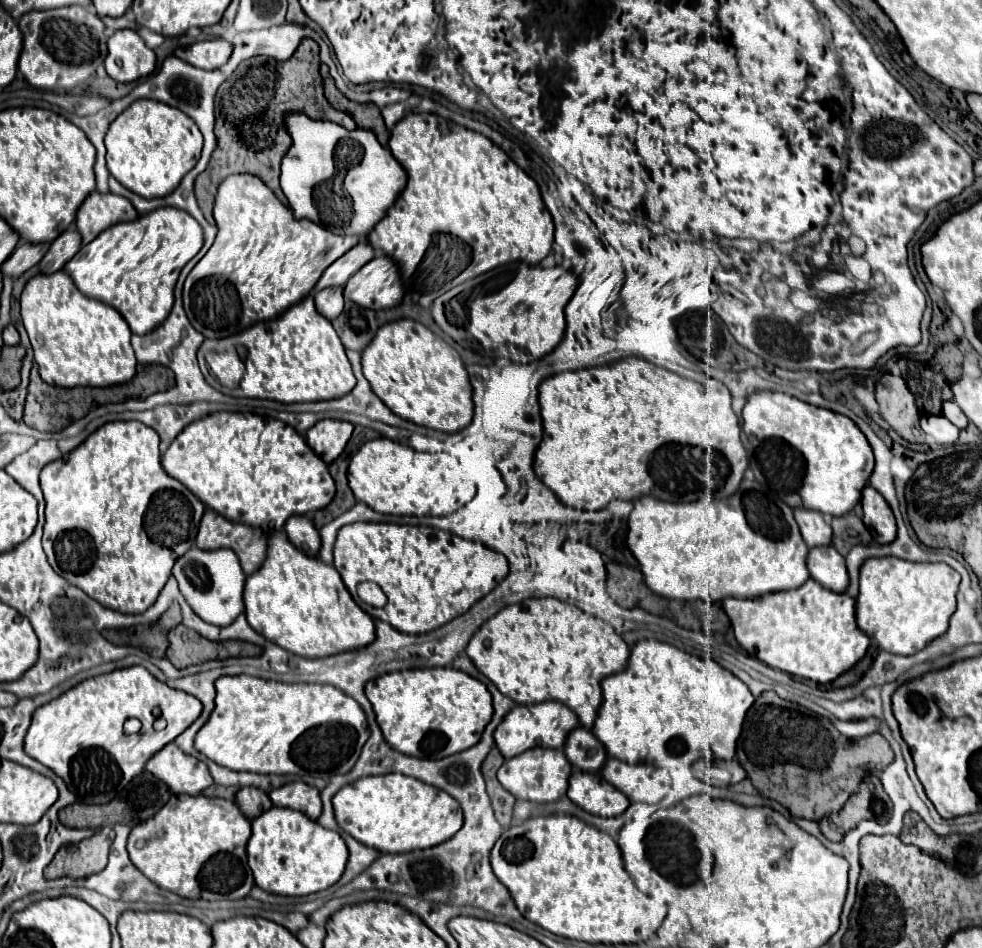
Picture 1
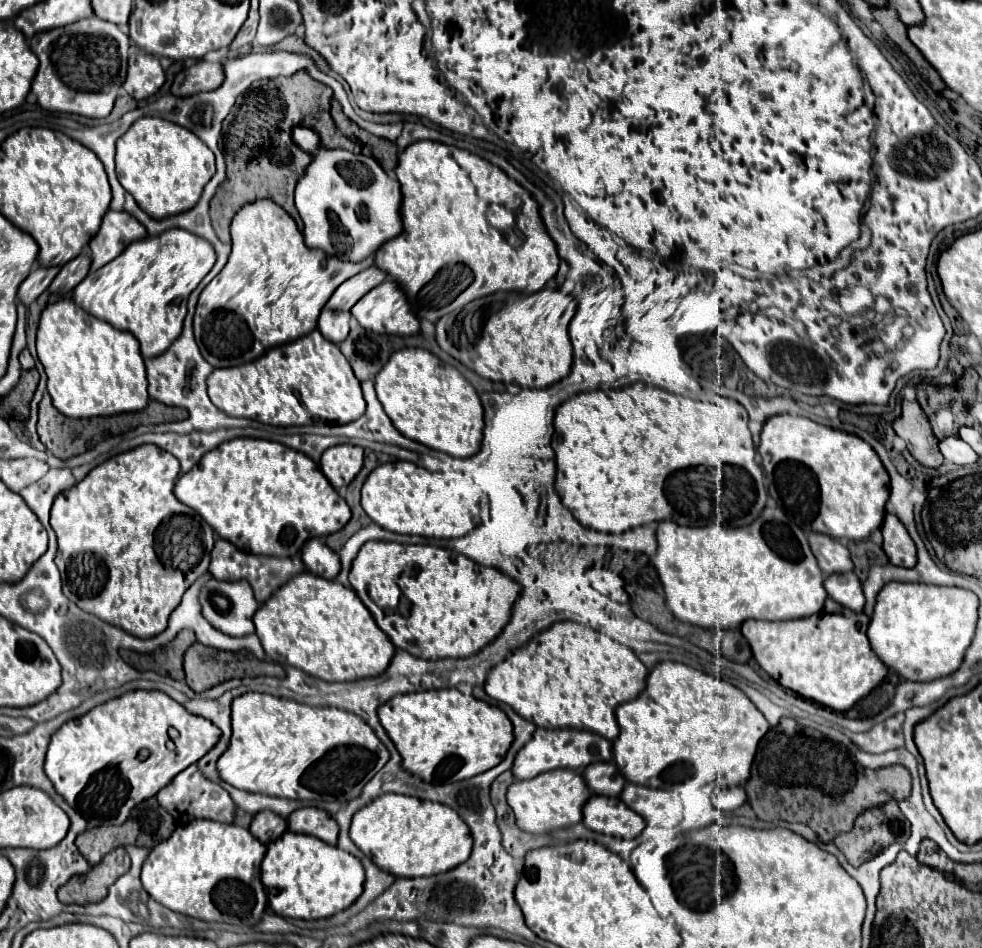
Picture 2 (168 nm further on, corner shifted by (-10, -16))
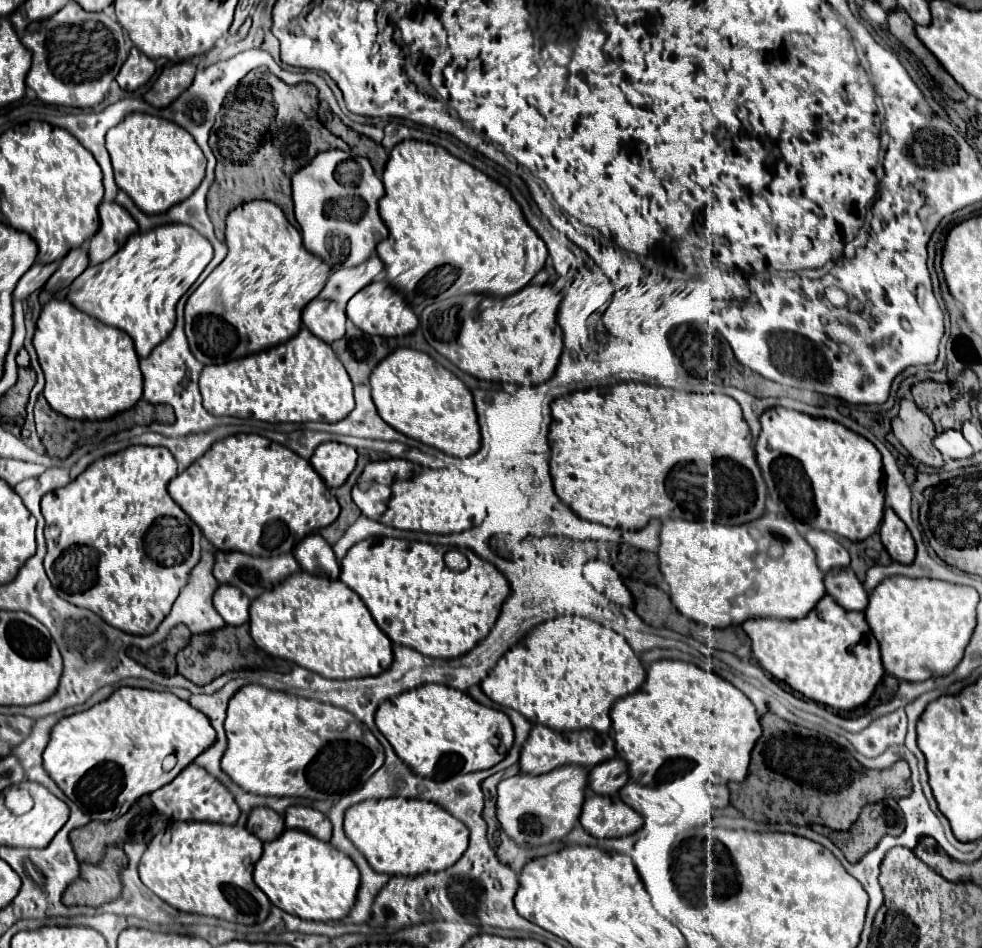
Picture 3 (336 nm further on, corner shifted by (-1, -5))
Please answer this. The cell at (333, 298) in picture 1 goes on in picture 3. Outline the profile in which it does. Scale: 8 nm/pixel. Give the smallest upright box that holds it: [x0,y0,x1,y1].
[302,299,346,343]

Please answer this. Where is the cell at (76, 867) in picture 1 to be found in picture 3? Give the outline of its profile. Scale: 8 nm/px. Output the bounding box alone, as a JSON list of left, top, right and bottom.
[62,845,128,907]

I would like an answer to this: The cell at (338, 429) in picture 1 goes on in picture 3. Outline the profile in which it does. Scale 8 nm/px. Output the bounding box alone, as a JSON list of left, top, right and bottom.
[310,443,356,487]

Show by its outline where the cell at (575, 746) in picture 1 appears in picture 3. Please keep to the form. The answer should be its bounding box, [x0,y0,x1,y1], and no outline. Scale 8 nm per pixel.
[588,757,628,795]

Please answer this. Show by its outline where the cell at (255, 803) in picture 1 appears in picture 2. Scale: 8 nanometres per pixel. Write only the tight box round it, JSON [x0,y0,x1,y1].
[249,810,287,844]

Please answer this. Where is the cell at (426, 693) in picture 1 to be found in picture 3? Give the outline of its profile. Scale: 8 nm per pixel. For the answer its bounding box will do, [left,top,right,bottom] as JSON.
[376,683,514,781]

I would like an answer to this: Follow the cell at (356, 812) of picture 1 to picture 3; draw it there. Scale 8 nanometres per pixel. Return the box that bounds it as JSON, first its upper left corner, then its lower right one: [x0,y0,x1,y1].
[344,799,468,875]

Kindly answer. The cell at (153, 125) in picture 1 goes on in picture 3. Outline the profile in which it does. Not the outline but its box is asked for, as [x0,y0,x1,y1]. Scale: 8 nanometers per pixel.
[106,113,206,215]

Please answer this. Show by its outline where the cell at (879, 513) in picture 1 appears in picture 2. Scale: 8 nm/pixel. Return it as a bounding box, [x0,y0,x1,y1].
[881,514,917,568]

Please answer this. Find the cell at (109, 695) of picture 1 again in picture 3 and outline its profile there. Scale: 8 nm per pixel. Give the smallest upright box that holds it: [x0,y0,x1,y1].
[44,687,216,821]

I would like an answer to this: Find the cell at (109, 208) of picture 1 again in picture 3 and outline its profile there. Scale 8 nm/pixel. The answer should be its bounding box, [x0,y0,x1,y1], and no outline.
[90,201,138,265]

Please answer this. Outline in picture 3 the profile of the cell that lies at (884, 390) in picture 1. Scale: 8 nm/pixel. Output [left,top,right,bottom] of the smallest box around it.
[892,401,942,467]

